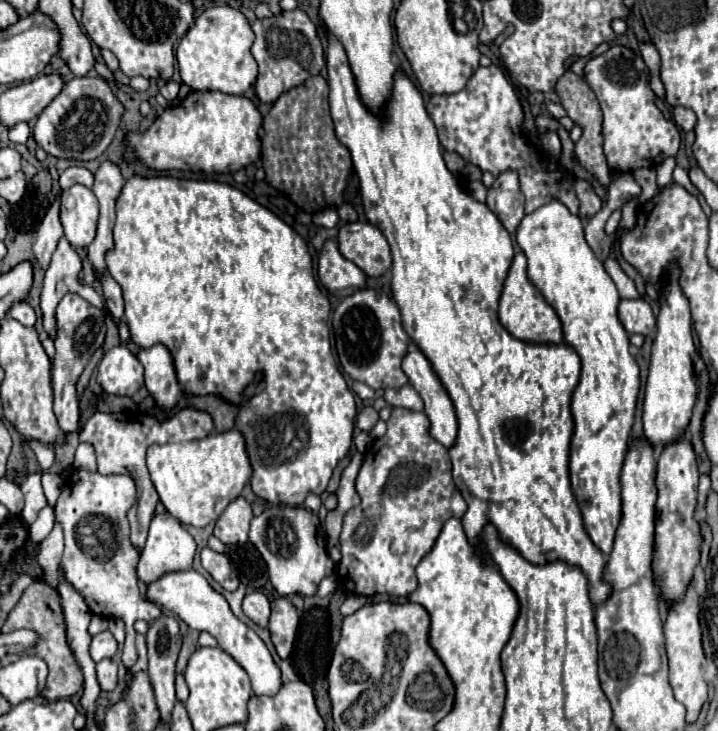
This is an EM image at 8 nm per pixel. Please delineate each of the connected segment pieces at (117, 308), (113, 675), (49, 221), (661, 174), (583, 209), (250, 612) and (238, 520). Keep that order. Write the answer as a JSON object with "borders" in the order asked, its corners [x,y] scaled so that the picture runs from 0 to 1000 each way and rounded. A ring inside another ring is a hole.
{"borders":[[[[145,373],[139,379],[142,395],[145,395],[145,406],[148,406],[148,420],[159,436],[162,445],[167,445],[170,434],[173,434],[173,409],[170,409],[170,395],[167,390],[153,379],[153,373]]],[[[142,902],[134,907],[134,921],[136,921],[136,934],[142,945],[159,945],[164,937],[164,910],[156,902]]],[[[81,264],[72,283],[67,286],[58,305],[50,313],[47,346],[61,368],[67,365],[67,354],[72,352],[72,343],[78,341],[84,324],[86,324],[86,305],[84,305],[84,264]]],[[[930,215],[925,218],[925,223],[919,223],[916,228],[916,253],[919,256],[928,256],[936,250],[936,237],[942,231],[942,218],[939,215]]],[[[802,245],[799,259],[802,259],[802,267],[808,272],[808,294],[811,297],[825,297],[827,291],[836,289],[838,275],[833,272],[827,256],[816,245]]],[[[345,811],[340,817],[340,825],[337,825],[337,833],[340,839],[354,850],[359,852],[362,858],[373,858],[373,844],[376,844],[376,822],[370,819],[368,811]]],[[[331,680],[304,707],[298,732],[315,746],[343,743],[348,713],[351,713],[351,694],[340,680]]]]}

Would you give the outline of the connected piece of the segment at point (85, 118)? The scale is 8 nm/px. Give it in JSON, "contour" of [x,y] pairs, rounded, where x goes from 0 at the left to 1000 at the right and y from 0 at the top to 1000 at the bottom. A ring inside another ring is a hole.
{"contour":[[[103,105],[89,114],[84,130],[53,157],[47,190],[75,215],[125,220],[150,204],[167,174],[170,157],[173,146],[145,105]]]}

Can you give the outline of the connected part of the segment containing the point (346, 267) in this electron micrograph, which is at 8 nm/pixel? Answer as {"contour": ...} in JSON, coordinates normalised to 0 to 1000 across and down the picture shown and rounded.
{"contour":[[[457,327],[446,343],[443,357],[443,379],[446,387],[468,406],[482,406],[487,398],[476,398],[485,393],[501,395],[510,390],[510,376],[490,357],[474,349],[468,327]]]}

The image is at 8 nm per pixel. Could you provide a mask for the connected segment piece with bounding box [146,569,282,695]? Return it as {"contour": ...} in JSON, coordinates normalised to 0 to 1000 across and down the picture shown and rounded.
{"contour":[[[262,778],[262,781],[234,784],[234,787],[223,789],[217,798],[203,800],[203,814],[212,822],[242,836],[265,860],[290,863],[292,869],[298,869],[304,874],[304,882],[318,896],[323,896],[334,907],[334,912],[345,921],[354,951],[382,951],[390,943],[390,937],[393,937],[390,915],[379,904],[379,896],[376,896],[373,885],[368,882],[368,877],[359,871],[357,863],[351,863],[345,855],[340,855],[323,839],[312,814],[304,811],[301,806],[295,806],[295,800],[287,795],[287,789],[281,789],[276,781]]]}

